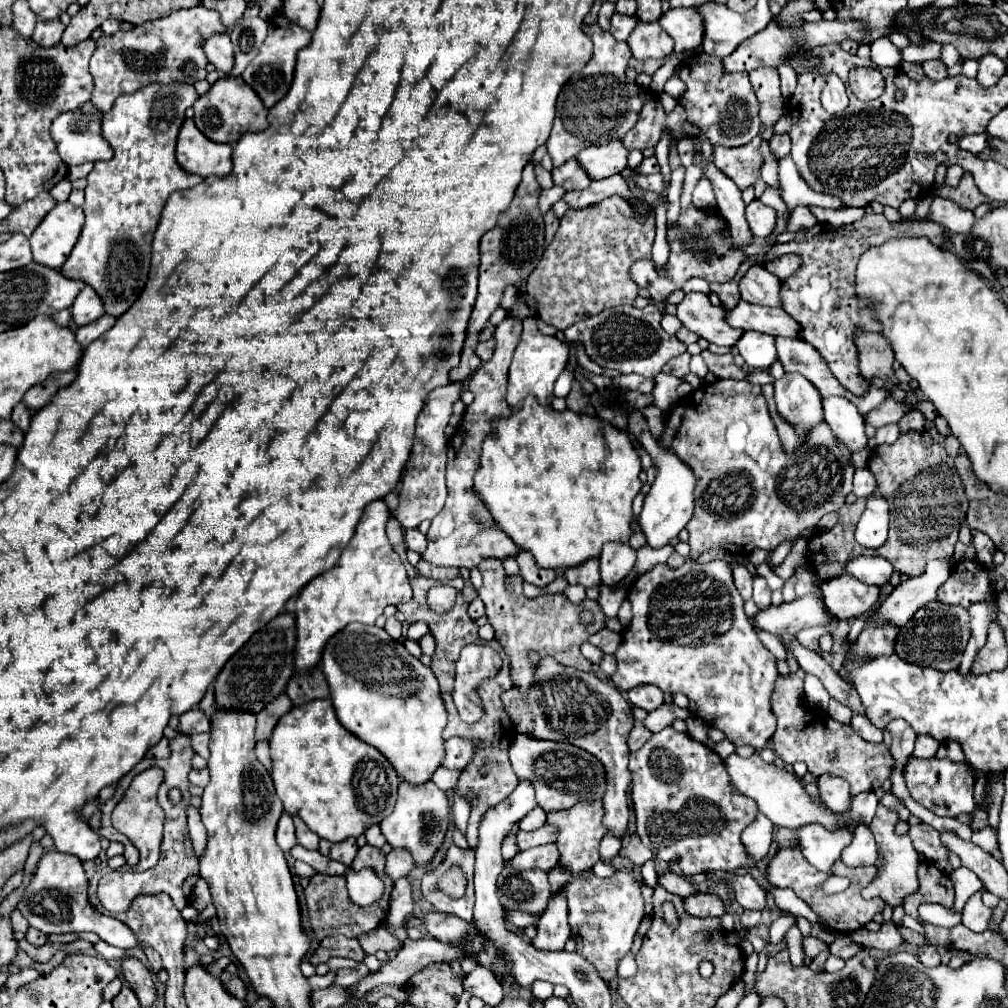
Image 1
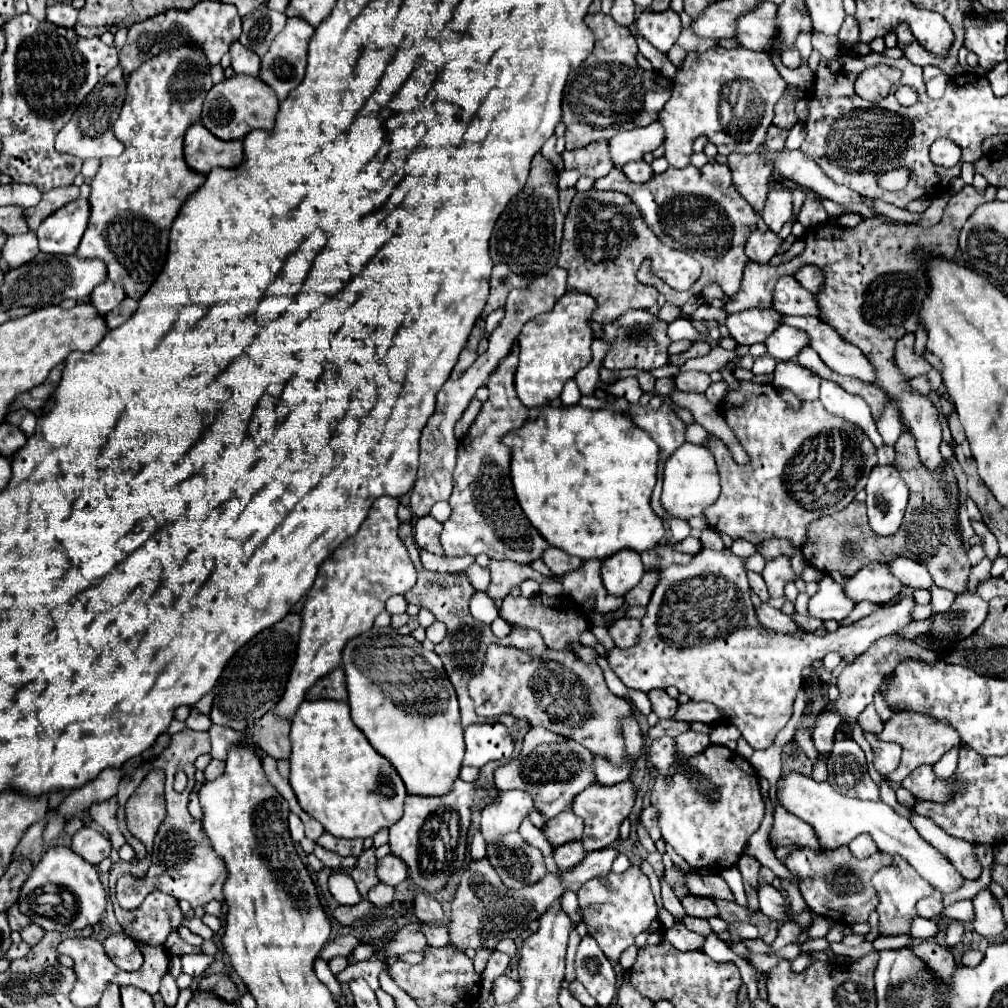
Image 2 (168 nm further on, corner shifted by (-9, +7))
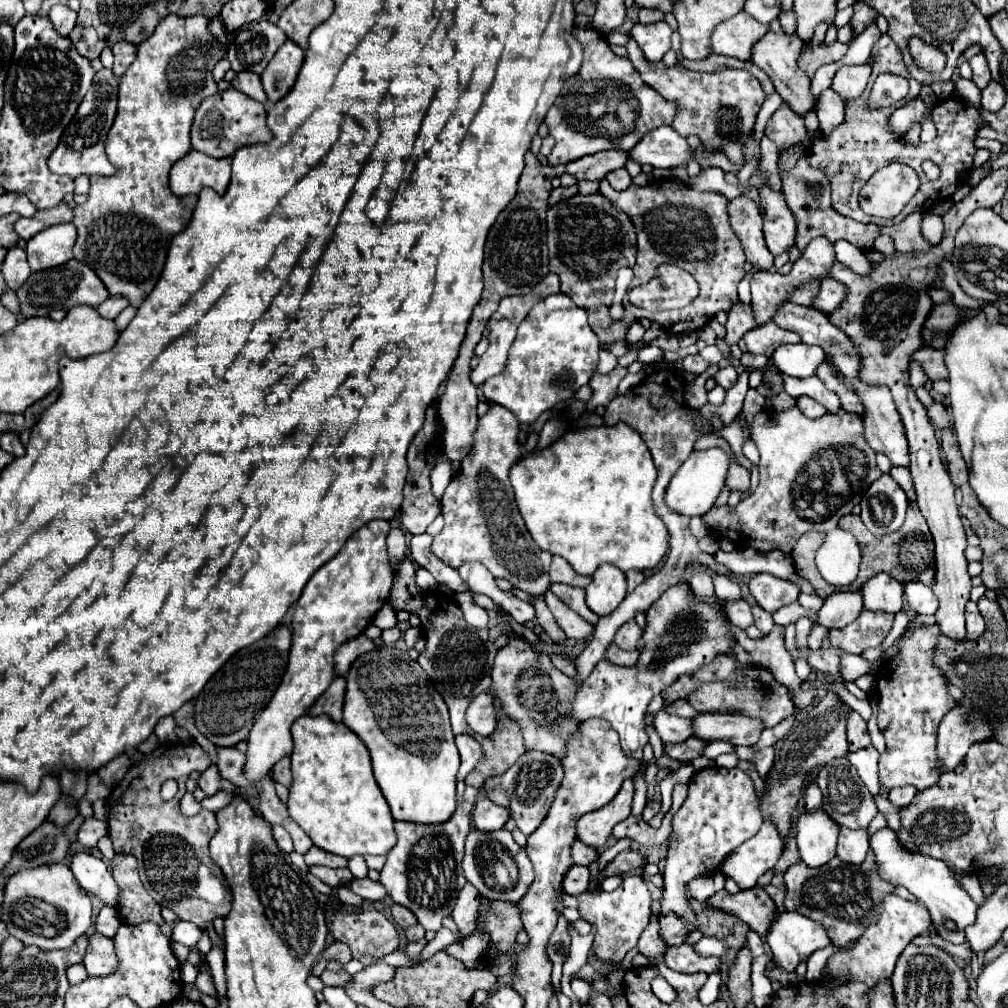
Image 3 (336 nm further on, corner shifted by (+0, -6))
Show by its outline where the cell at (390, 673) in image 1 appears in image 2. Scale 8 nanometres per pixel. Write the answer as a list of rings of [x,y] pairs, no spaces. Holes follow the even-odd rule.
[[[374,626],[348,640],[342,666],[354,724],[394,764],[406,790],[422,796],[446,794],[458,778],[464,740],[456,692],[440,656],[428,652],[414,636],[402,636],[392,626]]]

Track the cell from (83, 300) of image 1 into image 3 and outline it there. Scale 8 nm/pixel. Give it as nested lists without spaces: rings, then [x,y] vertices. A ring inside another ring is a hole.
[[[113,295],[113,297],[109,297],[105,303],[101,303],[101,305],[97,307],[97,311],[99,311],[99,315],[105,317],[105,319],[115,319],[127,305],[129,305],[127,297],[123,297],[123,295]]]

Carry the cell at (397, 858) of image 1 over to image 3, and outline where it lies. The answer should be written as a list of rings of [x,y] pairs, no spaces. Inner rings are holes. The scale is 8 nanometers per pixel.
[[[365,877],[365,879],[353,879],[349,883],[349,889],[355,895],[359,895],[361,899],[367,899],[367,901],[381,901],[387,895],[387,891],[381,887],[381,883],[371,881],[369,877]]]

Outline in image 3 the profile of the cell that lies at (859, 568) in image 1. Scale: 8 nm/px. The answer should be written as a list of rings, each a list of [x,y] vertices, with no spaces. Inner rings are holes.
[[[905,583],[905,597],[907,597],[909,607],[915,613],[935,615],[937,607],[939,607],[939,599],[931,591],[931,587],[927,587],[923,583]]]

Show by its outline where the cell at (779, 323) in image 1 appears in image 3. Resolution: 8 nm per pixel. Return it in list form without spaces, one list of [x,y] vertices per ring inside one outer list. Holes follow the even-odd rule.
[[[839,371],[837,377],[843,383],[853,383],[853,387],[857,387],[857,395],[861,395],[861,401],[865,403],[865,417],[863,417],[863,425],[865,425],[865,437],[867,443],[877,451],[883,453],[891,459],[893,465],[897,467],[909,467],[909,443],[907,443],[907,435],[905,435],[905,427],[903,421],[895,409],[891,391],[887,387],[869,387],[865,383],[861,383],[861,379],[845,379]]]

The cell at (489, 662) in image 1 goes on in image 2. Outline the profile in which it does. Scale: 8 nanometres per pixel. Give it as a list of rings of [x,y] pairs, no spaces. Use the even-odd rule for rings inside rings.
[[[490,644],[486,650],[486,660],[482,668],[470,678],[468,694],[474,700],[474,708],[478,716],[496,718],[500,714],[512,714],[516,718],[526,718],[532,726],[542,726],[554,734],[564,738],[572,738],[586,746],[592,754],[604,756],[612,766],[626,764],[626,744],[622,734],[622,722],[634,716],[632,704],[626,698],[614,696],[602,676],[598,664],[584,664],[570,650],[546,650],[542,656],[530,656],[514,646]]]

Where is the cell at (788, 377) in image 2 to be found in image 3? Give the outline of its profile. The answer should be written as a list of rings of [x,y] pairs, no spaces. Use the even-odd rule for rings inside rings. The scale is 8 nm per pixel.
[[[799,397],[797,399],[797,407],[803,411],[803,415],[807,417],[821,417],[827,413],[827,409],[823,405],[819,405],[817,401],[809,399],[809,397]]]

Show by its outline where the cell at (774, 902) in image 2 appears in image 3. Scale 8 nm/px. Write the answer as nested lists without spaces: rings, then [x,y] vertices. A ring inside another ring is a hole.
[[[781,911],[767,933],[767,943],[773,953],[773,963],[791,973],[817,949],[831,945],[831,939],[821,923],[805,919],[805,915],[795,911]]]

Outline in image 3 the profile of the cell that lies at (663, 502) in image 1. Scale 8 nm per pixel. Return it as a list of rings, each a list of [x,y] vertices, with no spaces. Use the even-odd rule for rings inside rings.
[[[713,447],[713,449],[705,449],[705,451],[693,451],[667,487],[667,493],[665,493],[667,505],[673,511],[683,513],[687,517],[705,515],[713,507],[721,489],[725,487],[727,471],[729,471],[729,455],[723,449]]]

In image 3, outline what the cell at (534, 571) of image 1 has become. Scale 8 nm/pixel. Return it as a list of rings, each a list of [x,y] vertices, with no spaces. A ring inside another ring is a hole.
[[[553,557],[553,563],[551,563],[551,581],[553,583],[567,583],[567,585],[573,585],[573,587],[587,587],[593,579],[591,577],[585,577],[585,575],[577,575],[575,569],[561,557]]]

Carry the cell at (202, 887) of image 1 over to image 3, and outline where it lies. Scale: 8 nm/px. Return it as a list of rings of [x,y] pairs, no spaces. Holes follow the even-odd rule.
[[[213,947],[209,951],[209,955],[205,957],[205,961],[209,963],[209,969],[213,973],[219,997],[225,997],[227,995],[227,981],[225,981],[225,955],[223,955],[223,951],[219,947]]]

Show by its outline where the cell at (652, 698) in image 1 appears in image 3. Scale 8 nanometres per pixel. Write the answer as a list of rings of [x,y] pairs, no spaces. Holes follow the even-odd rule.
[[[667,711],[653,713],[653,725],[665,743],[683,743],[695,735],[693,719],[671,715]]]

